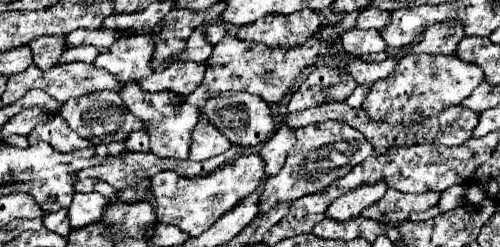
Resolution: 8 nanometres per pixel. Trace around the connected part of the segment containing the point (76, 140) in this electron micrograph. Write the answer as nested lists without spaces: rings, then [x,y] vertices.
[[[46,120],[46,122],[42,122],[28,136],[30,146],[34,146],[38,140],[48,142],[58,152],[74,152],[74,150],[82,150],[82,148],[92,146],[92,144],[88,144],[88,140],[82,140],[74,130],[66,128],[64,120]]]

